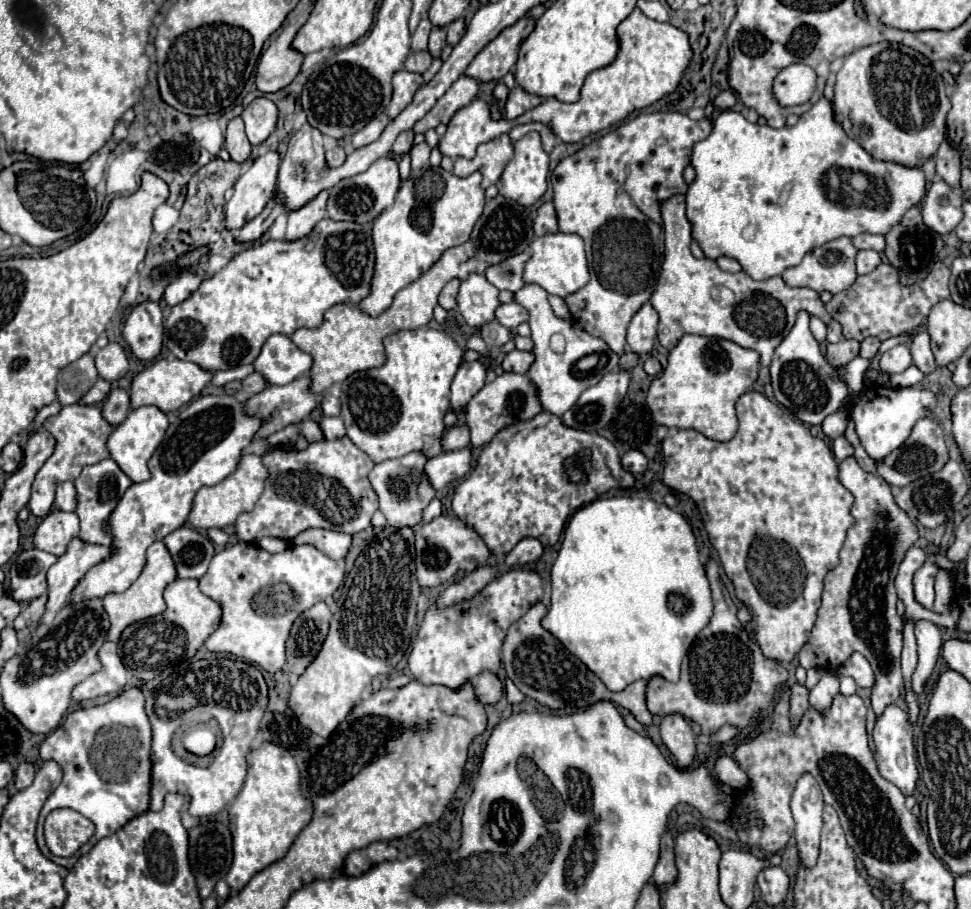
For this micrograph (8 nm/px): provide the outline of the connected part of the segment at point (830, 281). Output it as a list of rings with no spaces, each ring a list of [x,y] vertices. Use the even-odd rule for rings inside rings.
[[[836,238],[834,248],[828,246],[828,266],[824,266],[812,252],[804,256],[804,260],[782,272],[782,278],[788,286],[808,286],[816,292],[842,292],[850,288],[856,280],[856,248],[852,246],[850,238]]]

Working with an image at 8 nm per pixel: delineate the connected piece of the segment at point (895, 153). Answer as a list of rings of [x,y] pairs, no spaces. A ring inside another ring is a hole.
[[[884,40],[848,54],[836,74],[832,104],[840,124],[850,122],[850,130],[846,130],[848,136],[876,160],[922,166],[926,158],[936,154],[940,142],[946,138],[950,100],[944,92],[942,76],[924,54],[898,42]]]

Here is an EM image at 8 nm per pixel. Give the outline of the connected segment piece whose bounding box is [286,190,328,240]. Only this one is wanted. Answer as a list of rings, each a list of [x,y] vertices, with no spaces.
[[[322,190],[314,200],[304,204],[298,210],[292,210],[288,214],[288,230],[286,230],[286,240],[296,240],[302,236],[308,236],[312,228],[326,218],[326,202],[328,202],[328,190]]]

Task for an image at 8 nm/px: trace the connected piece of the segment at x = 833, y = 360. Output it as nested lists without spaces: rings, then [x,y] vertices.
[[[844,338],[836,344],[828,344],[826,358],[832,366],[844,366],[844,364],[848,364],[850,360],[854,360],[858,356],[858,350],[860,350],[858,340],[846,340]]]

